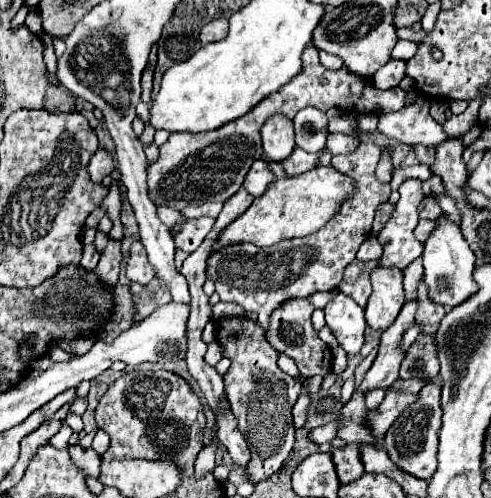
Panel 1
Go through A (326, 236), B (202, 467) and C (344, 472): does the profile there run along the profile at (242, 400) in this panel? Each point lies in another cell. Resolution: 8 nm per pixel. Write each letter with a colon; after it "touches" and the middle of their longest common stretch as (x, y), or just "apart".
A: touches (261, 324)
B: apart
C: apart

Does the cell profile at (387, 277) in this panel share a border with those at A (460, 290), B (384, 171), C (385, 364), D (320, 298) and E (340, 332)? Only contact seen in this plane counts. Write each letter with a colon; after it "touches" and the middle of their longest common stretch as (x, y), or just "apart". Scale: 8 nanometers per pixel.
A: apart
B: apart
C: touches (396, 317)
D: apart
E: touches (365, 318)

